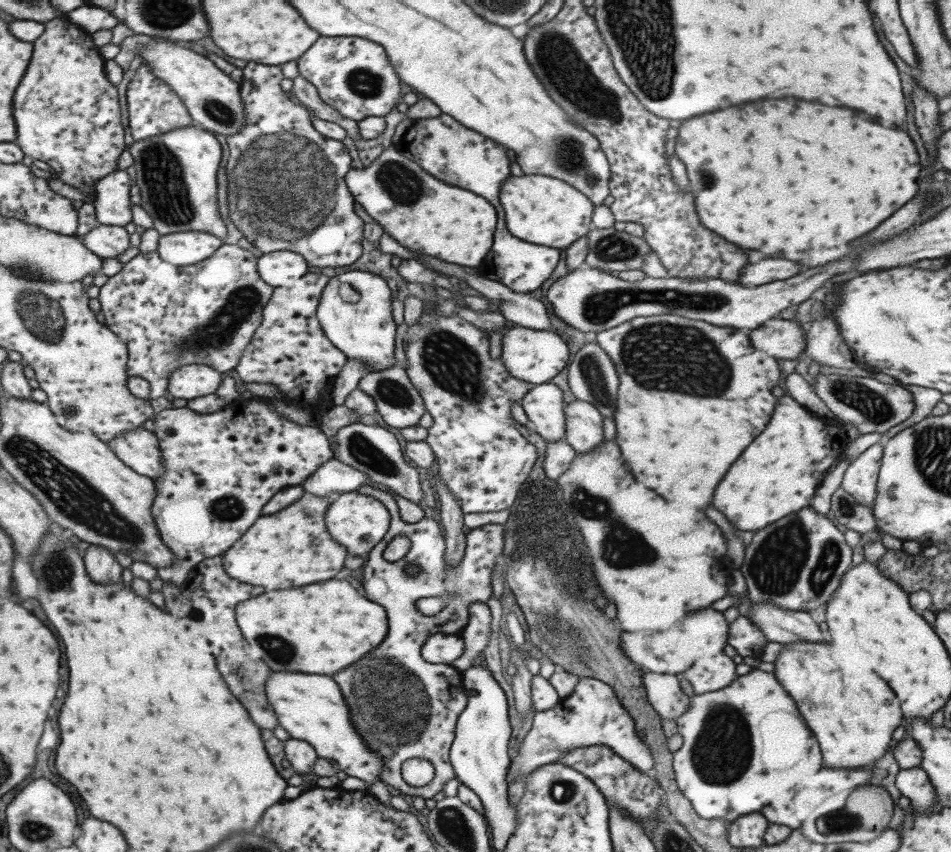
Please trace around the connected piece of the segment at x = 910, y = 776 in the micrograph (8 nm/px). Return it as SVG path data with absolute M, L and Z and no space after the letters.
M921 767L899 769L894 780L899 792L909 799L909 808L915 812L929 812L935 806L934 788Z

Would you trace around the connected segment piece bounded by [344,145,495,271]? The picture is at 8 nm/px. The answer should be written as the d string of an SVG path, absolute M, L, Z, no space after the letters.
M390 145L383 151L373 163L362 169L350 168L345 173L344 182L354 202L360 204L373 221L381 226L383 232L394 238L401 246L429 256L437 256L439 260L445 260L449 264L468 266L474 271L491 248L495 230L495 210L481 196L475 196L463 188L443 184L433 176L425 174L419 165L396 152L395 146Z

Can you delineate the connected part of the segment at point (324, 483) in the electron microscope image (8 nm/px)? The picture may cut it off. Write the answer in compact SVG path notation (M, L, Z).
M331 458L319 465L309 476L307 483L301 484L301 488L303 488L303 492L314 496L330 494L331 497L331 495L351 492L367 483L369 480L362 472Z

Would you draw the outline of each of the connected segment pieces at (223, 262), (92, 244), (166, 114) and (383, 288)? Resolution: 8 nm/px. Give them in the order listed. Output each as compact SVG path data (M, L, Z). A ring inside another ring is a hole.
M222 244L207 259L187 266L166 263L156 251L139 252L99 287L96 298L104 316L103 324L125 341L127 377L139 376L146 380L149 398L159 398L165 394L169 376L182 366L205 365L219 374L235 369L260 323L262 308L271 292L273 287L265 284L257 274L256 257L249 250Z
M96 224L82 237L82 245L101 259L117 258L129 247L129 234L122 226Z
M141 63L133 72L133 78L126 86L127 120L129 134L134 141L145 140L153 135L161 136L175 128L191 126L192 118L188 115L185 105L175 95L173 89L151 73L147 63Z
M347 271L332 276L321 290L315 316L325 338L340 350L346 359L358 361L366 373L392 368L395 363L395 323L391 319L391 290L385 280L369 272ZM347 284L357 292L355 302L341 298L339 286Z

